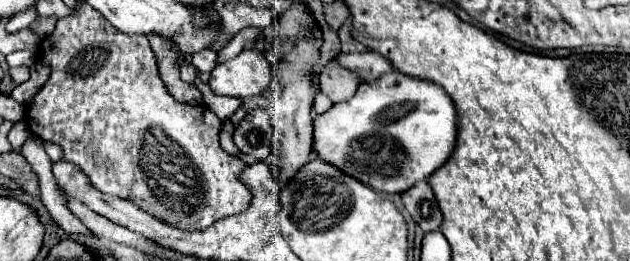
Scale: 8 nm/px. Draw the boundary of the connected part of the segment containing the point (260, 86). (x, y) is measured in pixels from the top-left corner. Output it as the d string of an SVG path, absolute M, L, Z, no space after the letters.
M243 49L237 57L217 65L211 71L209 87L215 95L251 97L263 93L271 83L267 57L257 49Z

